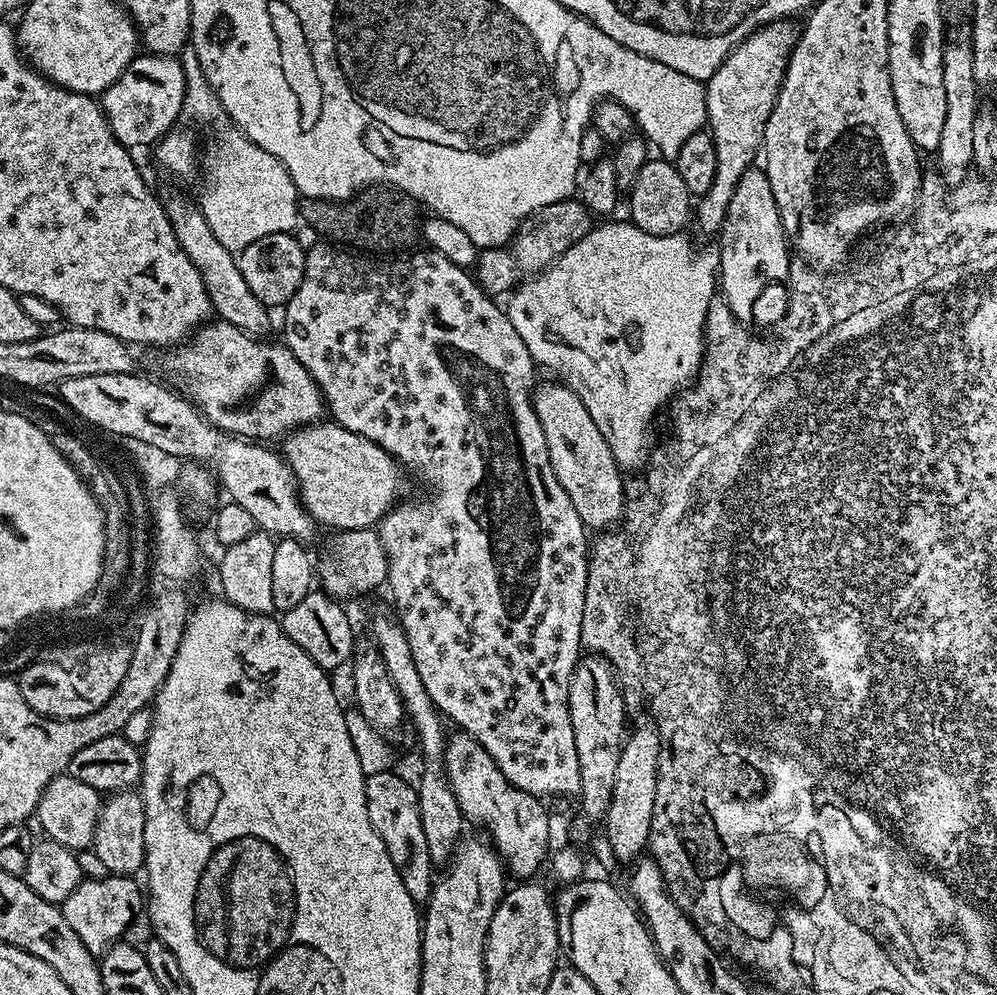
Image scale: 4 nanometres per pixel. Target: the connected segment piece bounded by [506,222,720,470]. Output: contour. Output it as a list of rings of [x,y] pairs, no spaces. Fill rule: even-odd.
[[[604,222],[601,226],[593,227],[592,231],[586,234],[586,238],[582,238],[578,242],[574,242],[574,246],[570,246],[570,250],[566,250],[566,254],[562,254],[559,260],[548,265],[543,272],[533,275],[531,278],[525,279],[511,293],[510,299],[512,301],[506,304],[506,311],[510,322],[514,326],[514,330],[518,330],[518,338],[522,338],[522,342],[526,342],[526,350],[530,350],[533,361],[537,365],[540,364],[544,368],[549,368],[552,372],[557,372],[559,379],[568,385],[568,389],[574,394],[578,394],[578,398],[582,398],[582,406],[586,406],[586,410],[590,410],[590,418],[594,418],[594,426],[598,426],[598,430],[602,430],[602,438],[606,438],[606,446],[610,446],[610,450],[614,454],[614,458],[620,463],[621,469],[628,470],[628,468],[640,468],[643,464],[647,465],[650,460],[650,451],[648,452],[648,435],[651,434],[652,420],[656,412],[664,405],[664,407],[671,401],[672,397],[682,388],[687,388],[689,384],[693,383],[696,378],[696,373],[700,370],[700,364],[706,359],[706,325],[708,322],[708,308],[713,302],[714,297],[718,292],[718,273],[720,271],[720,249],[712,246],[712,248],[704,248],[699,252],[690,241],[684,237],[684,234],[675,232],[669,236],[655,236],[654,234],[646,234],[646,230],[642,230],[636,224],[625,222],[625,224],[608,224],[612,222]]]

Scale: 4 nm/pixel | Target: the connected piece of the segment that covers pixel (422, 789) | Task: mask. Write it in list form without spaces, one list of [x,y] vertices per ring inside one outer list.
[[[384,616],[378,617],[372,624],[373,637],[371,636],[371,639],[374,641],[377,650],[382,654],[382,662],[386,662],[386,670],[398,690],[401,702],[404,703],[404,710],[407,719],[410,721],[410,728],[412,724],[413,730],[416,731],[416,740],[420,743],[420,752],[429,760],[429,764],[424,768],[424,773],[420,776],[416,797],[418,798],[418,810],[422,814],[422,831],[426,834],[426,846],[430,850],[432,863],[436,866],[440,866],[440,864],[444,866],[451,861],[457,851],[458,845],[461,843],[460,835],[463,834],[464,828],[466,829],[466,821],[462,810],[458,806],[458,798],[454,798],[454,790],[448,785],[448,777],[445,776],[444,765],[441,763],[444,759],[444,745],[446,743],[445,721],[433,706],[430,694],[426,694],[426,686],[422,686],[422,677],[418,674],[418,666],[414,666],[414,654],[410,654],[410,642],[406,642],[403,626],[401,626],[399,619],[391,619],[387,620]]]

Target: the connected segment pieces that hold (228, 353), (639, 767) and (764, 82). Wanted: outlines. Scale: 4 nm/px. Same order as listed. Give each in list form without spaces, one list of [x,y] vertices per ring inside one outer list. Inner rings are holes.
[[[212,323],[197,328],[191,338],[175,345],[164,360],[171,383],[210,423],[252,442],[272,442],[268,440],[279,441],[325,415],[319,386],[287,346],[280,342],[264,344],[268,342],[238,330],[233,324]]]
[[[655,723],[640,724],[627,733],[618,758],[618,771],[614,773],[614,794],[608,812],[604,815],[603,835],[610,842],[610,850],[621,865],[631,865],[645,855],[652,833],[654,798],[658,790],[658,766],[662,741]]]
[[[789,18],[757,28],[736,46],[724,59],[722,66],[718,66],[718,70],[714,70],[712,77],[706,81],[706,128],[712,134],[718,166],[714,169],[714,182],[710,190],[706,190],[706,194],[695,201],[694,224],[696,220],[697,230],[708,236],[715,237],[719,233],[730,206],[730,198],[734,198],[734,186],[738,186],[738,178],[742,178],[742,174],[753,167],[761,155],[766,122],[780,93],[788,59],[800,40],[801,29],[798,24],[796,28],[796,23],[795,19]]]

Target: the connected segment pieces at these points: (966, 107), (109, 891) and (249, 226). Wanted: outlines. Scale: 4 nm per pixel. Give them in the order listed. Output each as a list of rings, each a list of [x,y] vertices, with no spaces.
[[[952,39],[943,50],[942,84],[946,95],[946,117],[942,126],[941,141],[936,151],[936,158],[942,172],[950,186],[961,183],[967,175],[966,168],[970,168],[974,150],[974,118],[980,107],[978,94],[980,87],[974,78],[974,60],[972,44],[969,39]]]
[[[106,875],[96,879],[81,879],[80,885],[66,898],[62,905],[62,911],[66,922],[70,922],[70,930],[82,938],[86,950],[99,958],[104,955],[106,949],[121,939],[120,936],[132,924],[136,915],[141,915],[146,904],[146,896],[136,885],[137,881],[131,876]]]
[[[191,50],[185,51],[179,57],[179,61],[186,74],[183,115],[189,116],[196,124],[205,124],[206,127],[212,128],[208,132],[208,145],[205,148],[203,145],[202,148],[204,189],[200,192],[198,207],[200,213],[206,218],[206,222],[210,222],[210,230],[214,230],[218,242],[222,242],[222,246],[226,246],[226,250],[230,250],[233,254],[239,254],[244,251],[246,246],[250,246],[250,242],[258,242],[258,238],[266,238],[266,234],[295,233],[297,231],[296,224],[301,223],[300,200],[286,166],[282,166],[282,162],[278,162],[278,158],[274,158],[274,154],[266,154],[266,150],[262,150],[262,146],[255,144],[229,121],[224,107],[218,102],[218,94],[214,94],[198,58]]]

